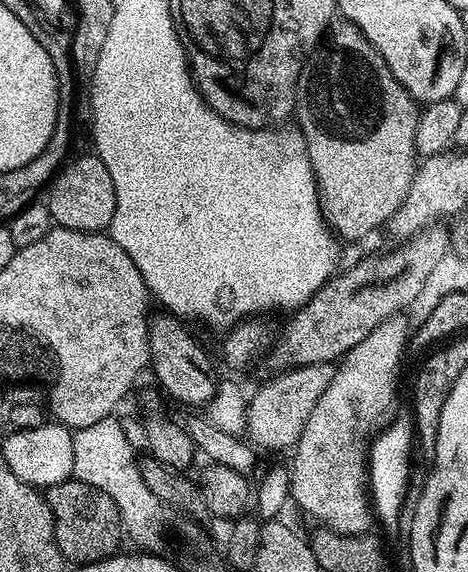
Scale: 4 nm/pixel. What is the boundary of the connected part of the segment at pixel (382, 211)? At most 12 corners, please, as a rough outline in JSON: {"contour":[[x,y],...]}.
{"contour":[[355,24],[312,53],[295,113],[340,242],[382,230],[419,109]]}

